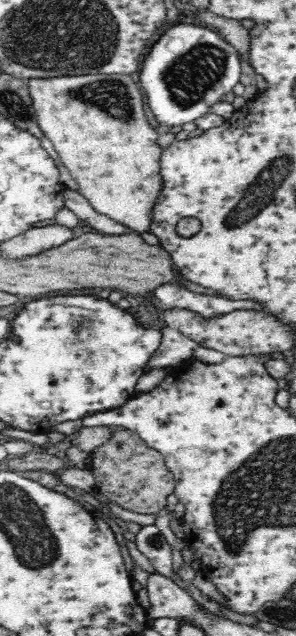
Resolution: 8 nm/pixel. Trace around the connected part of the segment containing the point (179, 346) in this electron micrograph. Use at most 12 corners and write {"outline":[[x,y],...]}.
{"outline":[[169,325],[143,371],[191,359],[197,341]]}

